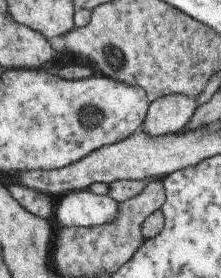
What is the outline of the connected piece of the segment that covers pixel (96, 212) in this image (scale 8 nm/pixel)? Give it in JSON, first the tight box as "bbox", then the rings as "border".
{"bbox":[51,189,118,227],"border":[[[88,189],[73,191],[57,199],[54,218],[51,223],[56,227],[93,227],[113,222],[118,217],[118,202],[109,195],[96,195]]]}

